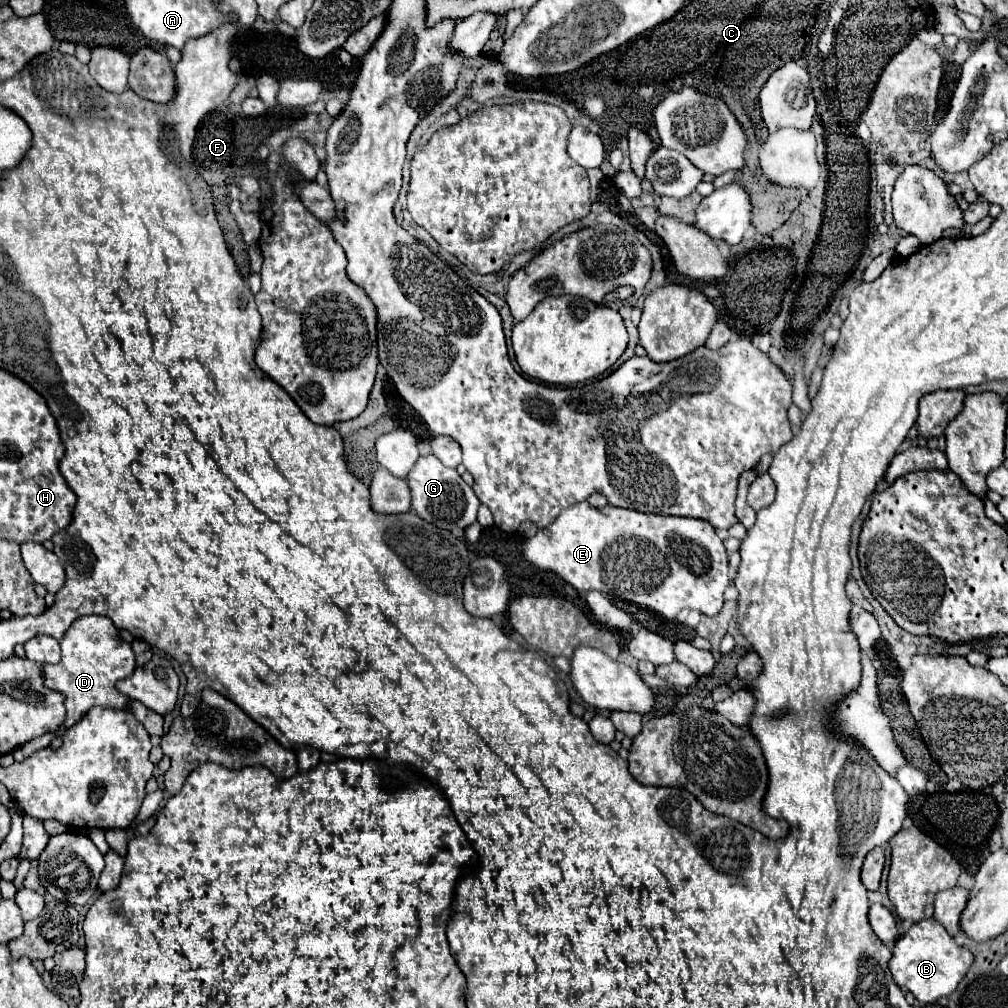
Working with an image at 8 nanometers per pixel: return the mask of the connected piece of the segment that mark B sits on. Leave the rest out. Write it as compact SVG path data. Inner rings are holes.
M929 919L913 923L907 933L897 937L889 959L889 971L895 983L911 991L921 1003L935 1003L939 997L947 997L957 989L971 963L973 955L965 947L959 947L935 919Z

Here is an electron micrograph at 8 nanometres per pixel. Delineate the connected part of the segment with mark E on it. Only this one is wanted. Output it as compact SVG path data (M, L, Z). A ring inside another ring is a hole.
M581 501L563 509L553 523L539 529L533 537L523 539L521 553L537 569L565 579L580 595L590 590L609 593L659 611L667 619L675 619L681 609L695 609L707 617L715 617L725 603L723 593L729 587L729 561L723 541L715 535L711 523L693 517L647 515L613 505L595 509L587 501ZM585 581L589 581L587 589Z

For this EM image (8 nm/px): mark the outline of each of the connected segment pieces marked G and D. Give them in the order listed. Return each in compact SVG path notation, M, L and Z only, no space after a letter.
M435 455L419 457L407 475L407 483L411 487L411 509L421 519L437 525L439 529L467 529L471 523L477 521L477 509L481 501L477 499L475 491L461 479L455 469L449 469L441 461L437 461Z
M87 615L65 631L61 639L61 661L57 665L45 665L45 687L65 695L65 727L71 727L93 705L127 709L129 697L121 695L115 683L129 677L133 671L135 653L131 645L119 637L115 625L101 615Z

